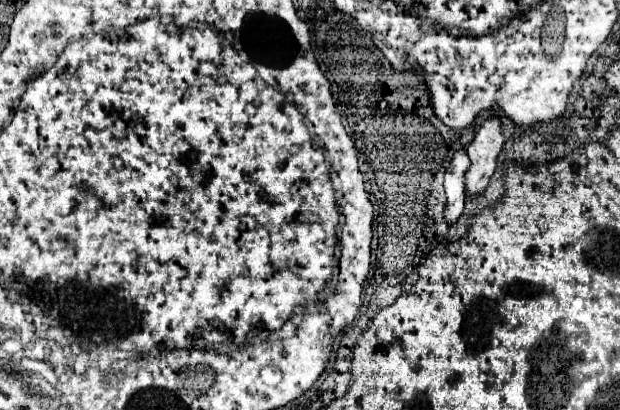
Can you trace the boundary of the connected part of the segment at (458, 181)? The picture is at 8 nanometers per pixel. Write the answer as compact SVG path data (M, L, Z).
M466 148L456 150L448 170L446 170L446 180L444 180L444 188L446 188L446 196L448 196L448 204L444 208L444 218L448 224L454 224L458 220L458 216L464 210L464 176L470 168L470 158L466 154Z

